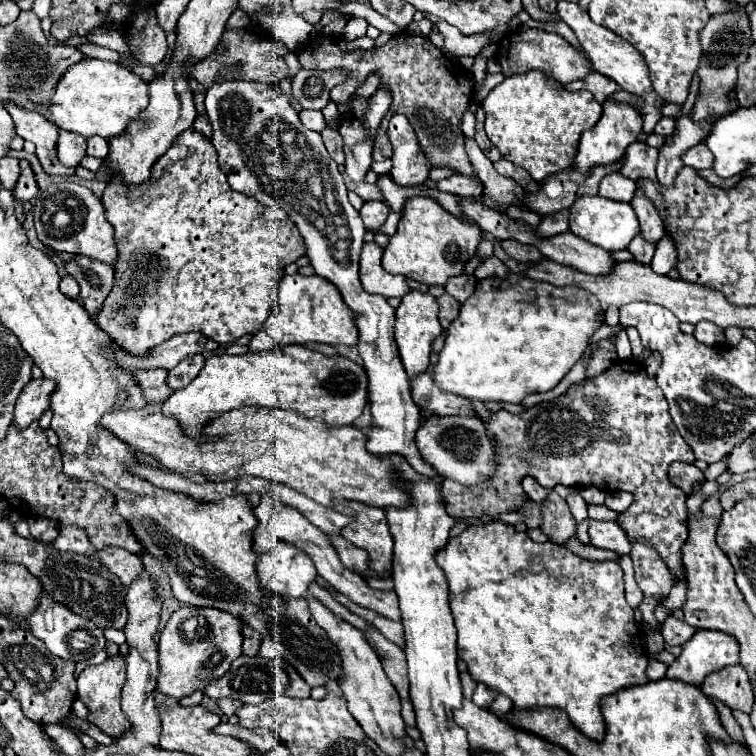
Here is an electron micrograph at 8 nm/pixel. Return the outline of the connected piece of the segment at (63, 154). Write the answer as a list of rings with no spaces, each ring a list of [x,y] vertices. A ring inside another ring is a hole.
[[[62,132],[58,138],[58,160],[64,166],[78,166],[86,156],[86,140],[74,132]]]

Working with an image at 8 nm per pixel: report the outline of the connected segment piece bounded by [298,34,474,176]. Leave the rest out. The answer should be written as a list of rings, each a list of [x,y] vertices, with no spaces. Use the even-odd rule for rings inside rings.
[[[396,34],[382,48],[374,48],[370,52],[368,50],[342,52],[336,44],[336,38],[316,36],[316,40],[312,44],[304,46],[298,52],[298,60],[300,60],[302,68],[318,68],[318,70],[342,68],[342,70],[352,72],[354,78],[360,78],[360,80],[342,82],[342,84],[334,86],[330,92],[330,100],[336,104],[346,104],[348,98],[352,98],[354,116],[362,116],[362,112],[366,110],[366,104],[368,104],[368,100],[364,100],[364,98],[354,98],[358,86],[366,80],[366,76],[370,72],[380,72],[382,84],[390,86],[390,90],[392,90],[392,106],[390,106],[390,112],[384,116],[380,131],[378,130],[375,136],[376,144],[374,144],[372,158],[376,162],[382,161],[378,159],[381,159],[383,155],[386,160],[393,154],[392,145],[386,134],[386,120],[390,120],[394,114],[404,114],[404,116],[408,116],[410,124],[414,126],[420,146],[434,166],[452,166],[460,174],[474,176],[474,168],[470,166],[466,150],[464,150],[464,136],[462,136],[462,128],[460,128],[462,116],[472,100],[474,84],[468,76],[468,70],[462,64],[454,64],[454,62],[446,60],[446,56],[442,56],[442,52],[426,36]]]

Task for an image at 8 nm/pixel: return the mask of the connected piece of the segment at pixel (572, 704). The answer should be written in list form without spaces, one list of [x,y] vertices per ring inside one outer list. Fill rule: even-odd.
[[[490,522],[490,524],[472,524],[468,526],[460,536],[454,536],[448,540],[448,544],[438,550],[436,554],[438,566],[444,570],[444,576],[448,580],[448,600],[450,600],[450,610],[454,616],[454,624],[458,630],[458,658],[462,658],[468,664],[468,672],[474,682],[484,682],[492,690],[498,690],[500,694],[506,694],[512,698],[516,710],[524,708],[562,708],[570,716],[570,722],[582,730],[592,740],[602,740],[604,736],[604,720],[600,714],[600,698],[614,694],[626,686],[634,684],[646,684],[646,666],[648,666],[648,656],[644,654],[642,648],[642,634],[640,628],[634,622],[634,610],[628,606],[624,598],[624,578],[622,578],[622,568],[618,566],[616,560],[584,560],[576,554],[572,554],[566,548],[558,548],[556,544],[544,542],[538,544],[530,540],[526,532],[516,532],[514,526],[504,524],[504,522]]]

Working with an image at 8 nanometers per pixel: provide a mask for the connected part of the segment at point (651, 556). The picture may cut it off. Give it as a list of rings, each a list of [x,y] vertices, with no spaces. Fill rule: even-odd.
[[[632,542],[630,558],[634,564],[634,578],[640,586],[640,590],[644,592],[640,612],[644,616],[646,628],[654,628],[654,630],[660,628],[660,624],[654,618],[654,608],[668,596],[670,588],[674,586],[674,580],[666,568],[666,564],[662,564],[660,556],[656,556],[656,554],[658,552],[654,552],[652,546]]]

